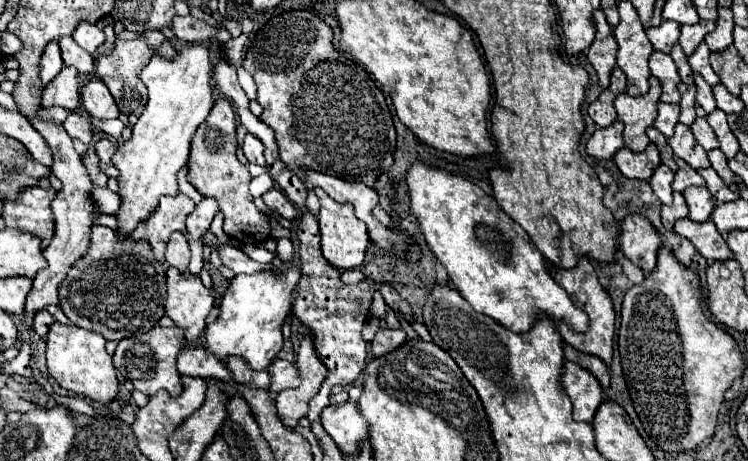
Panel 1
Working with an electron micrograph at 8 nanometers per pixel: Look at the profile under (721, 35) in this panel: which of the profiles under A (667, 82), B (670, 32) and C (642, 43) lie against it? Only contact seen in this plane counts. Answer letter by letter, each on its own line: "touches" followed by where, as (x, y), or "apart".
A: apart
B: apart
C: apart

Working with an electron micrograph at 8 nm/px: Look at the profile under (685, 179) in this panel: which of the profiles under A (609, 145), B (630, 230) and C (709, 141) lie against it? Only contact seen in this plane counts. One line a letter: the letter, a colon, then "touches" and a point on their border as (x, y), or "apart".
A: apart
B: apart
C: apart

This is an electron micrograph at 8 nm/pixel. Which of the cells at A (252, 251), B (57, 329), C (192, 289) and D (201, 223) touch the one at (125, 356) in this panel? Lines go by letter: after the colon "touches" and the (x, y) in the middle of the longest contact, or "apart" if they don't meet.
A: apart
B: touches (114, 364)
C: touches (183, 332)
D: apart

